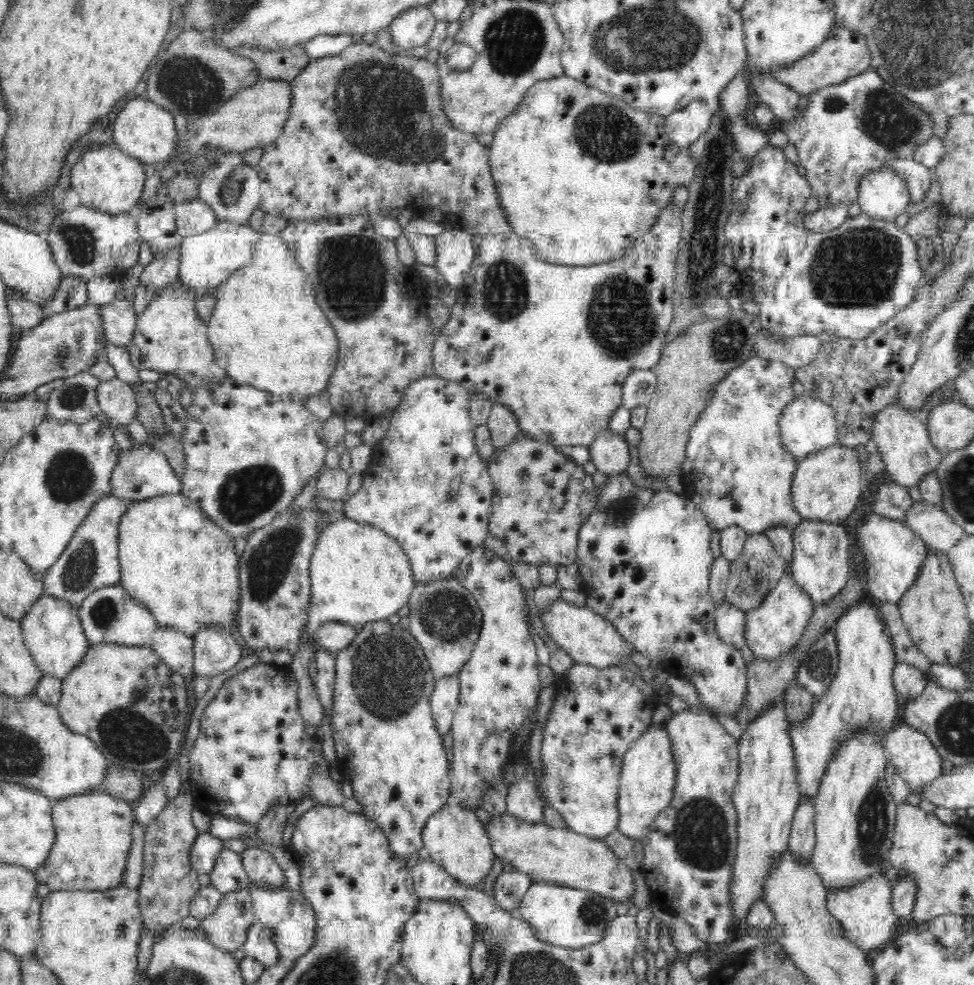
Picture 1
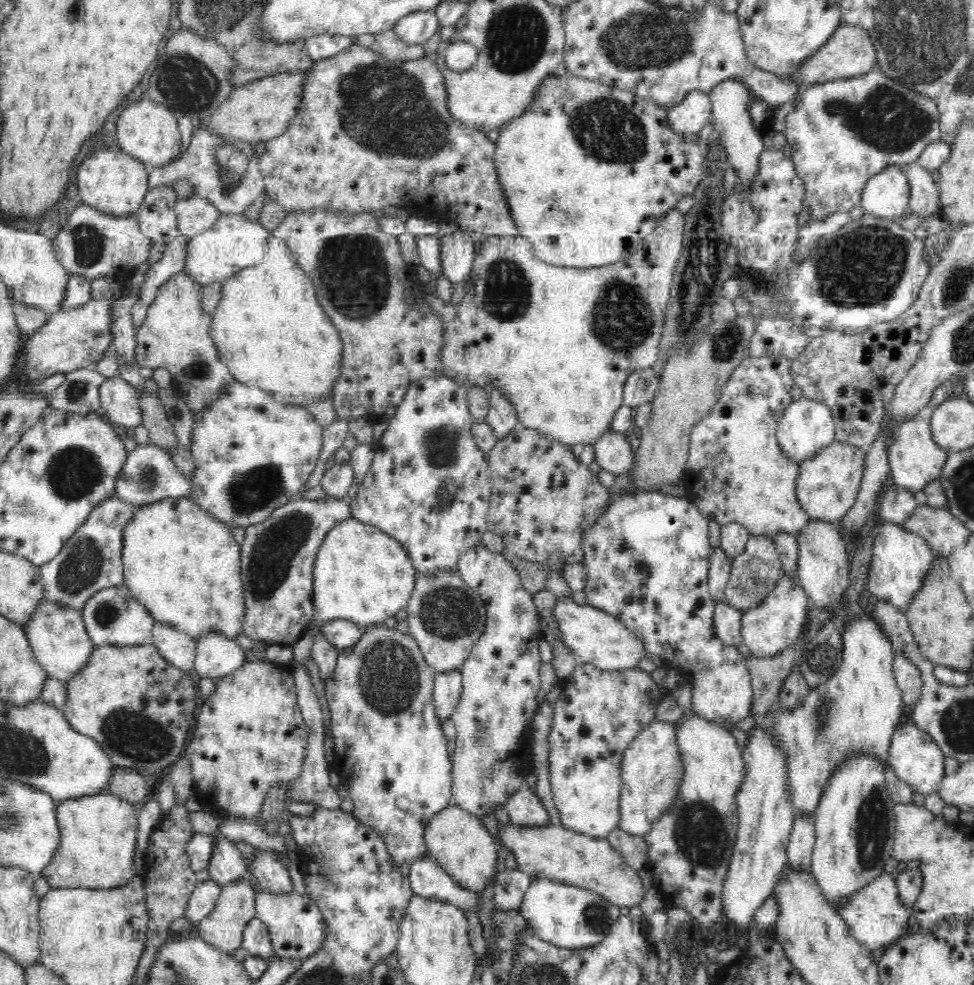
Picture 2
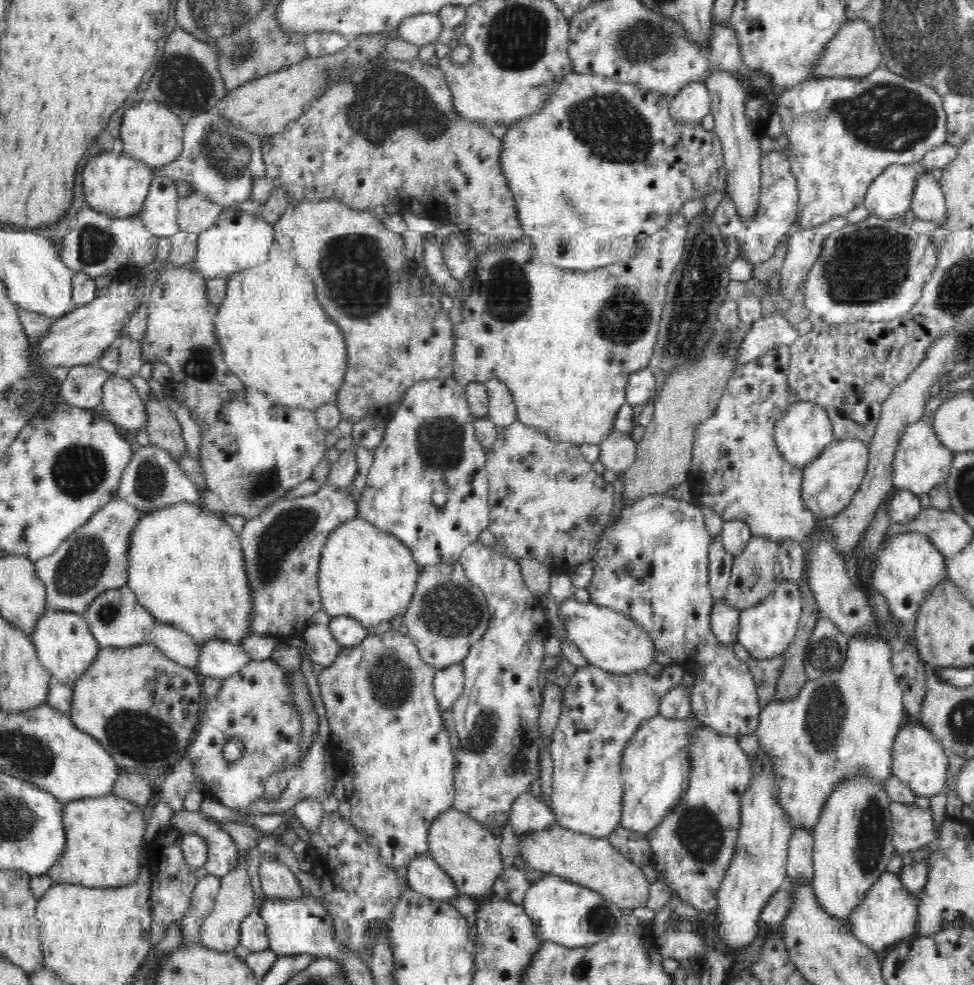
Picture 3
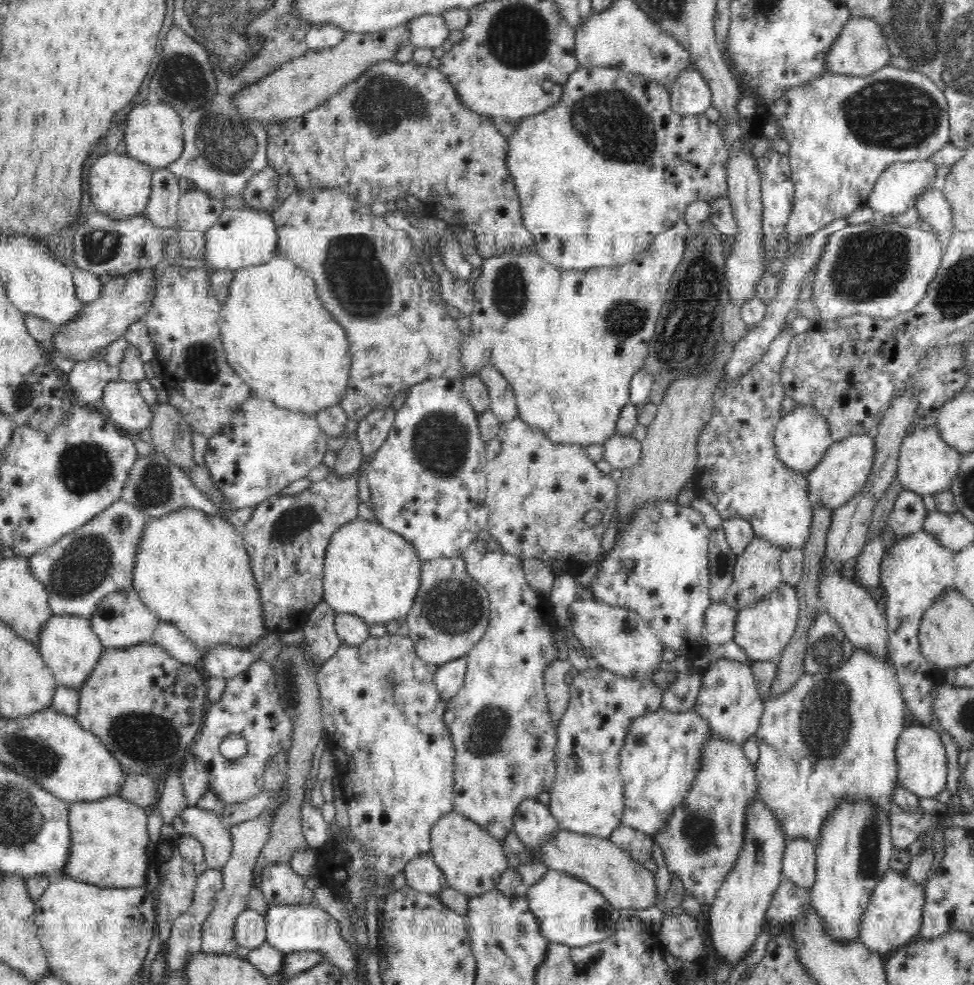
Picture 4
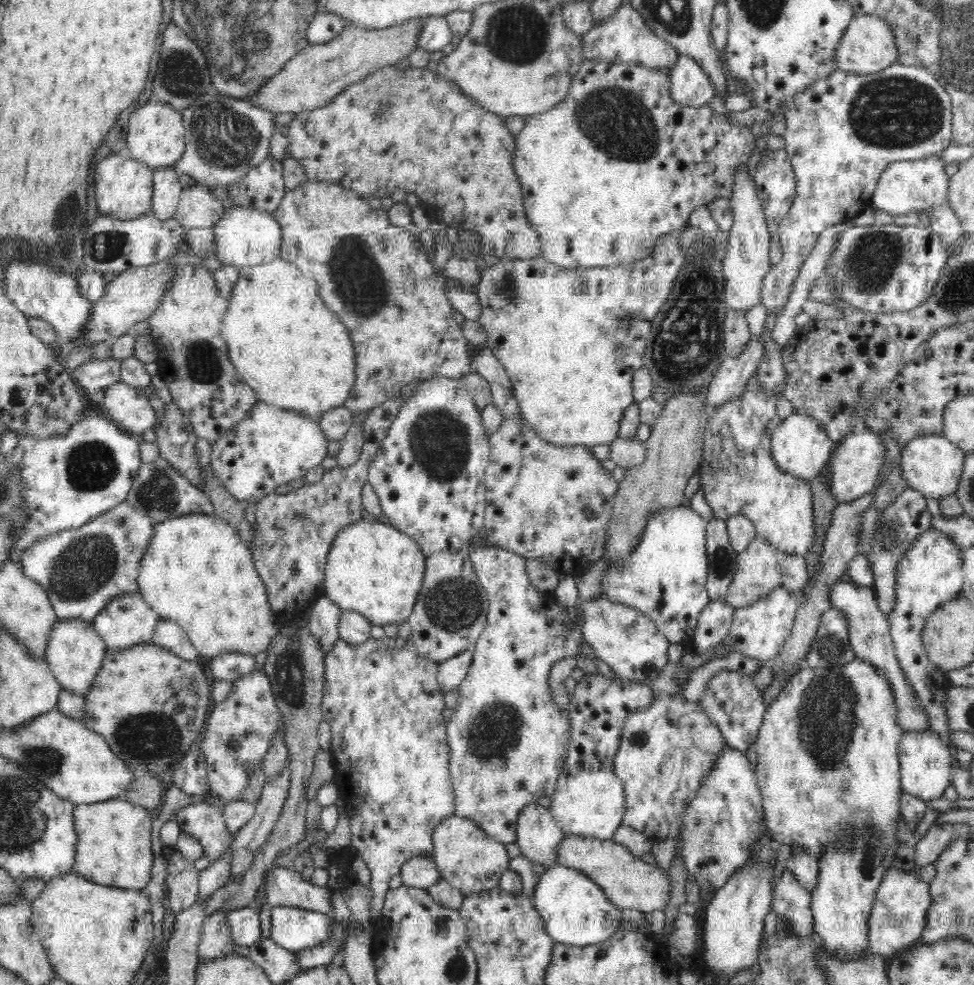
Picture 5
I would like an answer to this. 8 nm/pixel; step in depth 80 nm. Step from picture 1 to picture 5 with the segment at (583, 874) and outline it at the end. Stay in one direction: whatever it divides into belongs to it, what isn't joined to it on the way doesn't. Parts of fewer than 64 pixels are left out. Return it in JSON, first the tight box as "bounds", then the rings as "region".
{"bounds":[554,836,670,913],"region":[[[568,836],[558,843],[554,866],[575,868],[600,885],[612,904],[621,909],[639,910],[641,913],[664,910],[670,898],[667,872],[655,864],[645,863],[625,846],[612,840],[592,840]]]}

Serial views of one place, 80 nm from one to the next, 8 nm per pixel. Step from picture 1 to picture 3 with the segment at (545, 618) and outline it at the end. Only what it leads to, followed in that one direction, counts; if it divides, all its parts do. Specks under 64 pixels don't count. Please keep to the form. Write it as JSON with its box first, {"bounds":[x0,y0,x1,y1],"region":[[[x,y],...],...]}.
{"bounds":[559,598,656,674],"region":[[[569,598],[559,604],[559,617],[567,630],[568,638],[578,646],[588,664],[618,674],[649,672],[653,667],[656,668],[653,640],[629,616],[607,606],[598,606],[592,601],[580,603],[575,598]]]}

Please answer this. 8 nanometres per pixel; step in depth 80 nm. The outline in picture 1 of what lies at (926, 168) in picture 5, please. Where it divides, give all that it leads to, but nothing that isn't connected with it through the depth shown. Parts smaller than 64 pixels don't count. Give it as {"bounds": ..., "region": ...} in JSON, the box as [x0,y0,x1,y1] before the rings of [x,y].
{"bounds":[857,168,910,220],"region":[[[891,168],[866,173],[858,181],[857,202],[862,213],[876,219],[896,220],[907,212],[910,193],[905,180]]]}

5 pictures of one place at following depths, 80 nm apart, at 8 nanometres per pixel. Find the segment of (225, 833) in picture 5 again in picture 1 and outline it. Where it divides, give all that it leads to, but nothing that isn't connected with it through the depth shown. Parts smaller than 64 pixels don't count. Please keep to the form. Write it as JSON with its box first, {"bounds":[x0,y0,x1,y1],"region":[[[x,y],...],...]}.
{"bounds":[211,848,252,895],"region":[[[222,848],[222,852],[216,858],[216,866],[211,872],[211,884],[223,895],[228,892],[247,890],[252,884],[245,871],[240,853],[232,849]]]}

